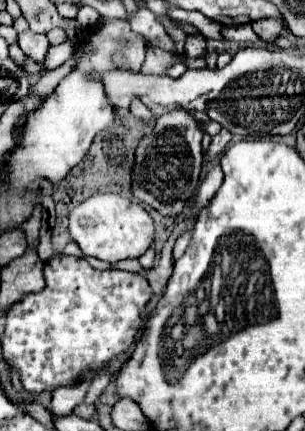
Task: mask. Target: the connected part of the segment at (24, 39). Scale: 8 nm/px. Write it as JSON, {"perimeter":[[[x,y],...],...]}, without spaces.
{"perimeter":[[[25,31],[25,33],[19,33],[19,47],[23,49],[23,53],[41,63],[45,59],[45,53],[49,49],[49,41],[45,35],[37,35],[37,33],[31,33],[31,31]]]}

